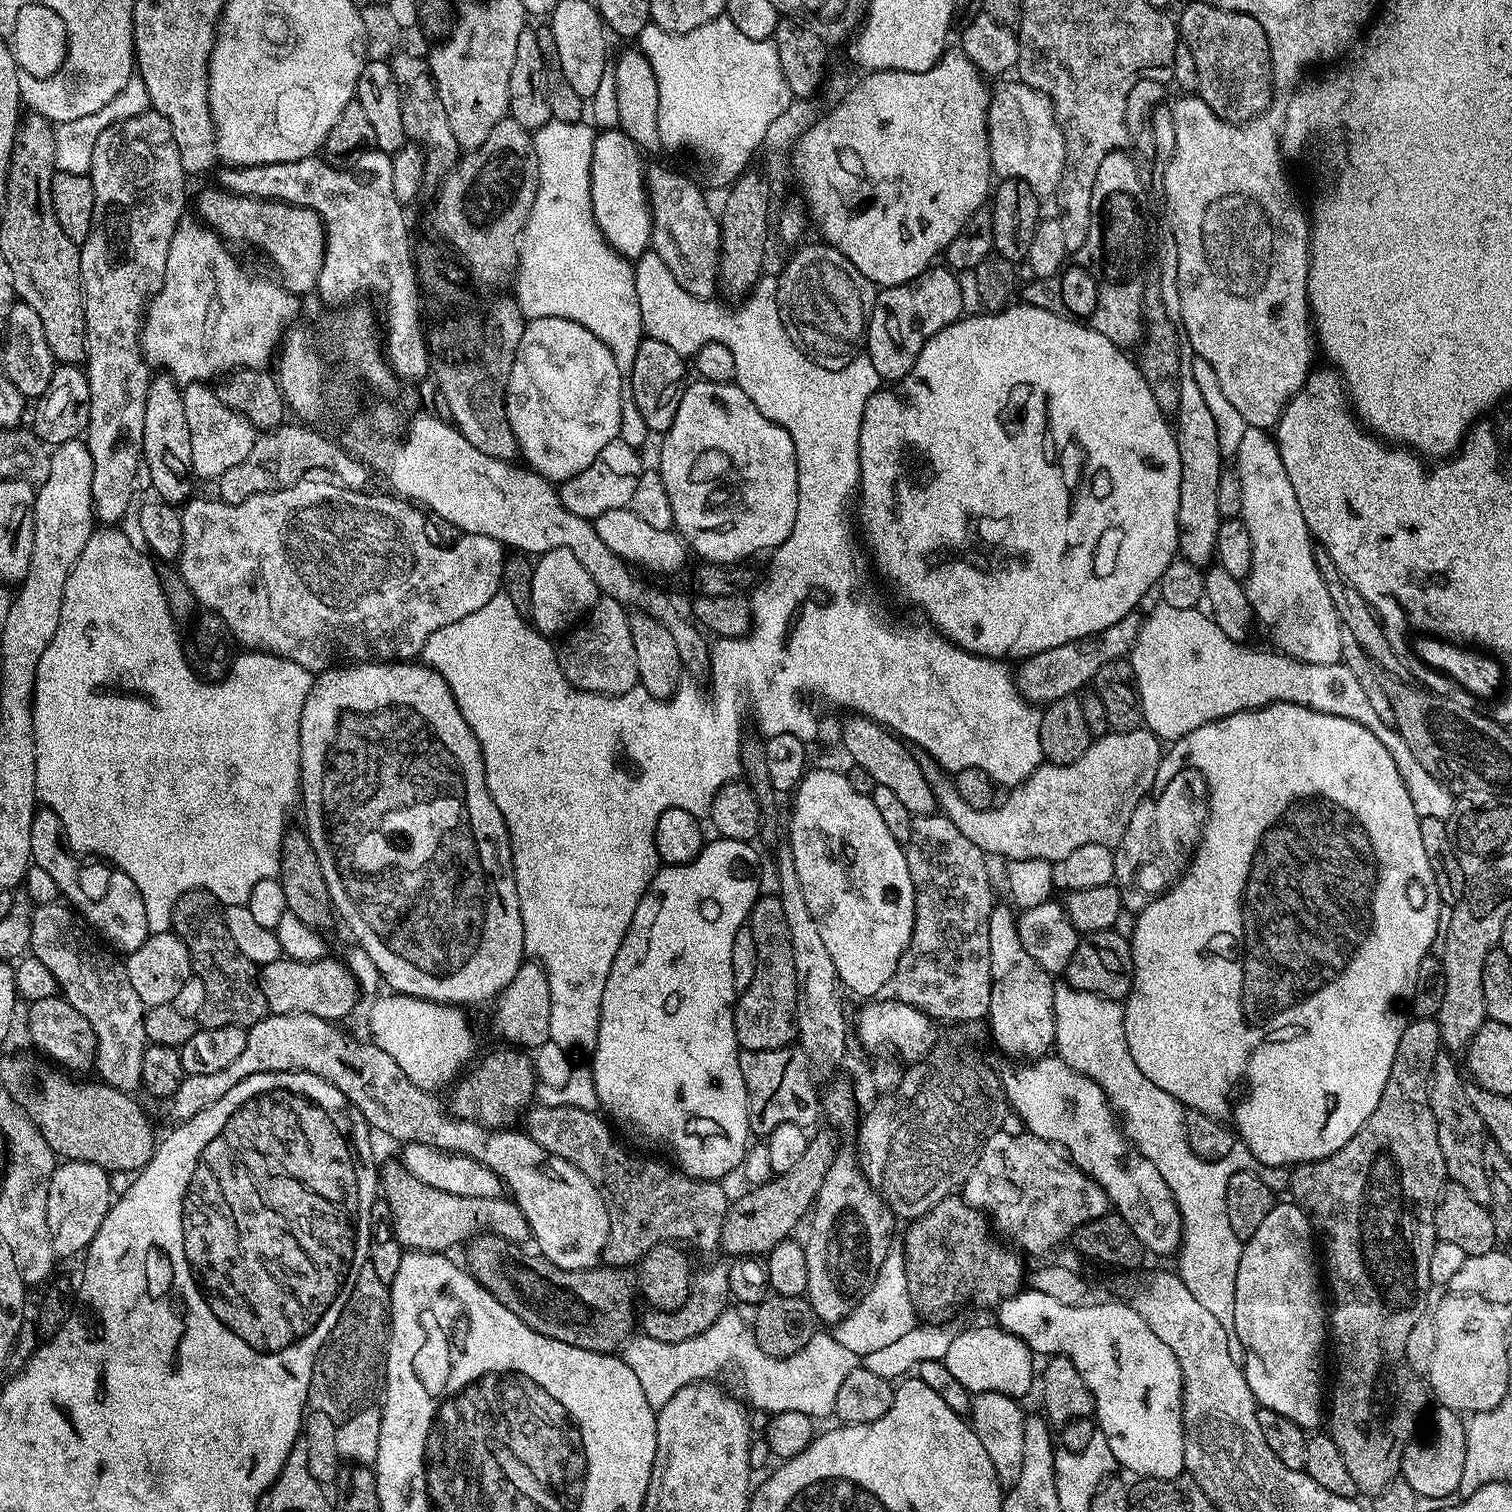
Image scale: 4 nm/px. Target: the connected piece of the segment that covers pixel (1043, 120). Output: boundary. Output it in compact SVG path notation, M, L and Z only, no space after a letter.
M1019 82L1008 84L991 93L988 102L988 145L990 146L990 162L992 171L1000 180L1021 180L1034 190L1041 198L1051 197L1059 189L1060 179L1064 173L1064 164L1068 160L1066 142L1056 121L1056 115L1047 96L1038 90Z

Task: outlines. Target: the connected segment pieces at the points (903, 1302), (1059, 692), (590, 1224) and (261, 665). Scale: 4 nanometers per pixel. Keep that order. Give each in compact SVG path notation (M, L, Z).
M896 1246L889 1247L882 1266L901 1267L880 1268L876 1281L868 1288L868 1293L861 1298L855 1310L849 1316L845 1316L834 1328L836 1340L842 1342L842 1346L846 1346L846 1350L854 1350L854 1354L861 1358L874 1354L874 1350L883 1350L897 1338L904 1337L918 1324L918 1311L912 1304L906 1286L903 1251Z
M1139 611L1131 612L1126 618L1114 622L1106 630L1081 640L1071 640L1062 646L1054 646L1050 650L1042 650L1038 654L1027 657L1024 664L1015 673L1014 679L1020 695L1033 706L1047 706L1058 698L1076 696L1081 690L1087 689L1095 681L1096 675L1115 660L1125 659L1131 653L1138 637L1142 635L1142 619Z
M295 1012L294 1014L267 1014L254 1026L246 1031L246 1047L242 1054L230 1066L218 1070L214 1074L201 1076L185 1076L180 1081L178 1090L170 1098L172 1104L168 1112L173 1121L183 1122L194 1118L194 1114L202 1114L206 1106L214 1106L218 1098L226 1094L226 1090L234 1090L238 1082L250 1078L259 1072L309 1072L318 1074L326 1082L330 1082L348 1099L349 1104L358 1109L368 1123L369 1129L381 1132L392 1140L409 1144L432 1144L441 1152L450 1152L458 1156L469 1156L486 1165L491 1172L500 1177L503 1187L510 1191L511 1199L521 1208L522 1214L529 1223L531 1239L537 1244L539 1255L549 1260L562 1270L578 1272L597 1267L601 1263L604 1247L610 1238L610 1214L606 1214L606 1206L602 1194L569 1160L550 1154L538 1142L534 1142L527 1131L508 1132L512 1130L493 1130L472 1118L461 1118L453 1114L447 1107L440 1105L439 1095L426 1091L422 1086L414 1086L406 1074L402 1074L402 1066L386 1054L378 1045L371 1042L363 1044L344 1032L339 1032L337 1025L331 1020L323 1020L314 1014Z
M135 543L129 548L91 548L88 544L66 578L58 630L54 630L54 638L38 662L36 685L32 691L32 733L36 743L36 795L39 803L51 808L61 819L72 852L101 856L104 859L101 861L115 866L133 879L146 906L146 922L150 926L155 925L156 920L171 921L174 902L192 888L207 888L224 906L247 904L250 890L254 890L258 881L273 879L279 873L280 847L286 831L284 819L300 800L297 772L300 767L300 723L302 706L314 679L313 673L298 666L298 662L290 662L273 652L244 650L241 656L239 653L231 661L232 672L213 684L207 684L192 673L193 665L186 655L185 645L184 648L180 645L176 628L178 624L168 610L158 571L139 552Z

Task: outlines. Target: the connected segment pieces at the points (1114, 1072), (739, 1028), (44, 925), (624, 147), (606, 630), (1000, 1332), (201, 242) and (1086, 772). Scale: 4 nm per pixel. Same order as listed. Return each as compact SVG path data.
M1067 982L1057 983L1054 987L1054 1022L1056 1023L1056 1043L1060 1059L1070 1065L1074 1070L1078 1070L1082 1075L1090 1077L1108 1095L1108 1103L1122 1117L1122 1131L1132 1145L1141 1152L1154 1166L1158 1166L1158 1174L1170 1186L1172 1197L1176 1199L1176 1204L1180 1208L1180 1221L1184 1226L1182 1243L1178 1249L1180 1256L1180 1268L1178 1274L1182 1282L1186 1282L1186 1290L1218 1318L1218 1322L1224 1328L1231 1329L1234 1318L1234 1282L1238 1278L1238 1262L1242 1258L1244 1245L1230 1230L1230 1218L1226 1218L1226 1182L1236 1172L1256 1172L1273 1190L1287 1189L1290 1184L1290 1176L1284 1168L1275 1168L1269 1164L1262 1164L1258 1158L1243 1142L1238 1142L1234 1150L1225 1160L1203 1160L1190 1150L1190 1142L1186 1142L1186 1126L1184 1125L1185 1107L1162 1086L1154 1086L1142 1070L1134 1062L1130 1050L1126 1046L1126 1034L1124 1033L1124 1005L1115 1000L1107 1000L1104 996L1095 996L1082 990L1074 990Z
M761 895L752 911L748 913L746 926L754 934L754 946L758 950L758 970L746 986L737 995L732 1013L736 1040L745 1052L769 1052L775 1048L787 1048L797 1039L796 1030L796 971L794 970L794 950L790 942L790 930L786 926L786 914L782 914L782 902L779 895Z
M67 903L38 904L32 909L32 925L30 926L30 952L50 970L50 974L56 979L56 987L59 995L86 1018L86 1022L92 1028L94 1045L96 1044L96 1072L101 1081L111 1088L129 1094L135 1093L141 1087L142 1081L142 1054L149 1043L144 1025L146 1006L142 998L138 998L134 991L134 985L128 977L128 969L120 964L108 952L103 952L82 929L76 925L78 916Z
M618 128L601 131L591 155L592 216L613 251L628 260L635 260L651 243L652 220L641 157L639 148Z
M601 595L583 623L567 637L569 640L559 645L560 669L575 688L603 696L620 696L637 687L640 679L638 657L634 654L634 638L630 634L628 617L625 605L619 600Z
M994 1324L990 1326L978 1326L968 1328L961 1333L955 1333L950 1342L950 1347L946 1350L943 1362L964 1390L970 1394L978 1392L1004 1393L1012 1399L1023 1399L1032 1388L1034 1382L1034 1360L1032 1358L1031 1345L1016 1335L1010 1334L1004 1328Z
M181 219L174 230L170 254L166 254L164 281L148 301L142 317L140 349L144 351L145 360L153 369L160 368L156 370L163 370L181 386L212 382L238 368L267 369L277 355L286 329L293 323L291 320L300 312L301 297L287 292L275 279L251 276L236 261L231 252L233 249L220 239L218 233L199 219L188 219Z
M1141 726L1135 728L1132 732L1109 731L1107 735L1093 739L1091 746L1086 750L1086 754L1082 754L1082 758L1078 758L1074 762L1070 762L1069 764L1042 763L1040 767L1036 768L1025 778L1023 784L1012 788L1011 791L1007 793L1008 797L1006 797L1005 800L1003 797L999 803L993 807L987 808L985 812L982 810L974 810L974 806L962 802L953 777L945 772L943 768L939 766L931 766L931 768L928 766L924 768L924 773L930 782L930 786L934 790L936 802L942 815L946 818L950 818L950 822L954 822L954 826L958 826L958 830L962 830L962 834L966 834L966 838L970 838L970 842L974 842L974 846L981 848L989 857L1005 856L1005 861L1008 862L1013 860L1046 860L1049 862L1059 862L1066 858L1066 854L1071 854L1073 850L1078 850L1078 846L1090 846L1091 844L1115 846L1117 842L1120 841L1122 834L1126 834L1126 826L1130 826L1130 814L1134 814L1134 806L1138 806L1138 802L1142 802L1156 787L1156 775L1158 774L1161 755L1161 739L1154 735L1154 733L1149 732L1147 727Z

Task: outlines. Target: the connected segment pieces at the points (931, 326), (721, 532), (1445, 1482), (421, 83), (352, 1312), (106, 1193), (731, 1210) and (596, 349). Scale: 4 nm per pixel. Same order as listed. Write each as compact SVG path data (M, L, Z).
M933 266L910 282L880 288L868 319L866 355L874 362L881 381L898 382L910 374L918 354L922 354L922 346L926 346L938 330L960 319L963 312L959 275L947 266Z
M694 380L684 389L670 430L663 433L658 471L670 498L675 531L684 537L689 549L709 564L740 564L755 552L767 553L777 548L790 538L790 530L794 530L794 514L798 514L794 442L734 382Z
M1437 1407L1435 1409L1436 1413L1433 1414L1432 1416L1432 1424L1434 1427L1436 1427L1436 1437L1433 1438L1432 1441L1429 1442L1429 1444L1424 1444L1419 1448L1418 1444L1416 1442L1410 1443L1406 1446L1406 1450L1402 1454L1402 1462L1400 1463L1400 1476L1409 1484L1412 1489L1417 1494L1417 1497L1420 1498L1425 1498L1424 1496L1429 1496L1430 1499L1432 1500L1440 1500L1443 1501L1445 1498L1443 1496L1448 1496L1451 1494L1451 1492L1456 1492L1460 1488L1460 1483L1463 1482L1464 1480L1464 1475L1466 1475L1466 1454L1468 1453L1468 1428L1466 1427L1466 1424L1463 1424L1462 1421L1462 1416L1461 1413L1455 1412L1454 1410L1450 1410L1449 1408L1442 1408L1442 1407Z
M403 50L398 54L396 52L391 57L390 63L402 98L402 126L405 137L426 149L424 175L429 181L439 181L457 164L462 155L462 149L450 130L446 108L442 106L442 98L438 98L436 93L436 81L428 71L423 55L413 55L408 50Z
M369 1263L358 1270L358 1282L354 1282L354 1290L326 1342L318 1350L314 1358L314 1370L310 1378L310 1390L308 1391L308 1404L313 1409L321 1411L327 1417L339 1422L349 1420L358 1410L373 1407L372 1400L381 1395L384 1387L384 1375L386 1374L386 1362L388 1361L388 1338L390 1335L390 1313L392 1311L392 1297L389 1285L374 1274Z
M64 1160L57 1163L46 1198L46 1226L50 1226L50 1242L57 1257L79 1257L90 1246L94 1234L98 1234L98 1226L102 1226L102 1218L112 1209L114 1199L108 1180L111 1180L109 1173L90 1162Z
M835 1131L820 1132L809 1139L802 1158L790 1170L773 1175L764 1184L757 1184L740 1197L733 1199L722 1222L719 1247L729 1252L729 1257L763 1257L778 1242L789 1239L800 1224L800 1219L809 1215L816 1203L816 1195L822 1190L822 1182L830 1170L838 1151Z
M564 318L528 320L516 347L511 374L505 381L504 409L514 431L517 449L529 469L561 484L588 468L598 452L619 437L624 376L601 339L580 323Z

